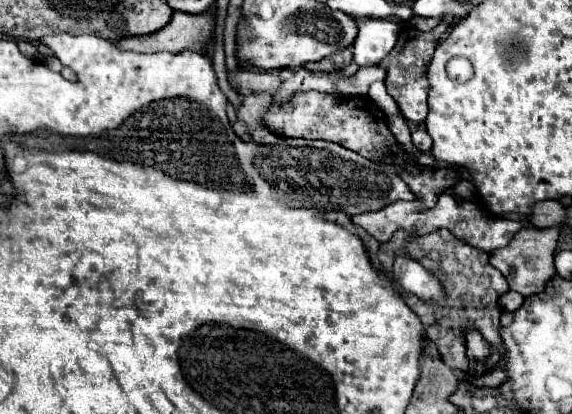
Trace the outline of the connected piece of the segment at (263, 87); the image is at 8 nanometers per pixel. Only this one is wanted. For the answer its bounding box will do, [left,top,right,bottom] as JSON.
[229,71,281,95]

